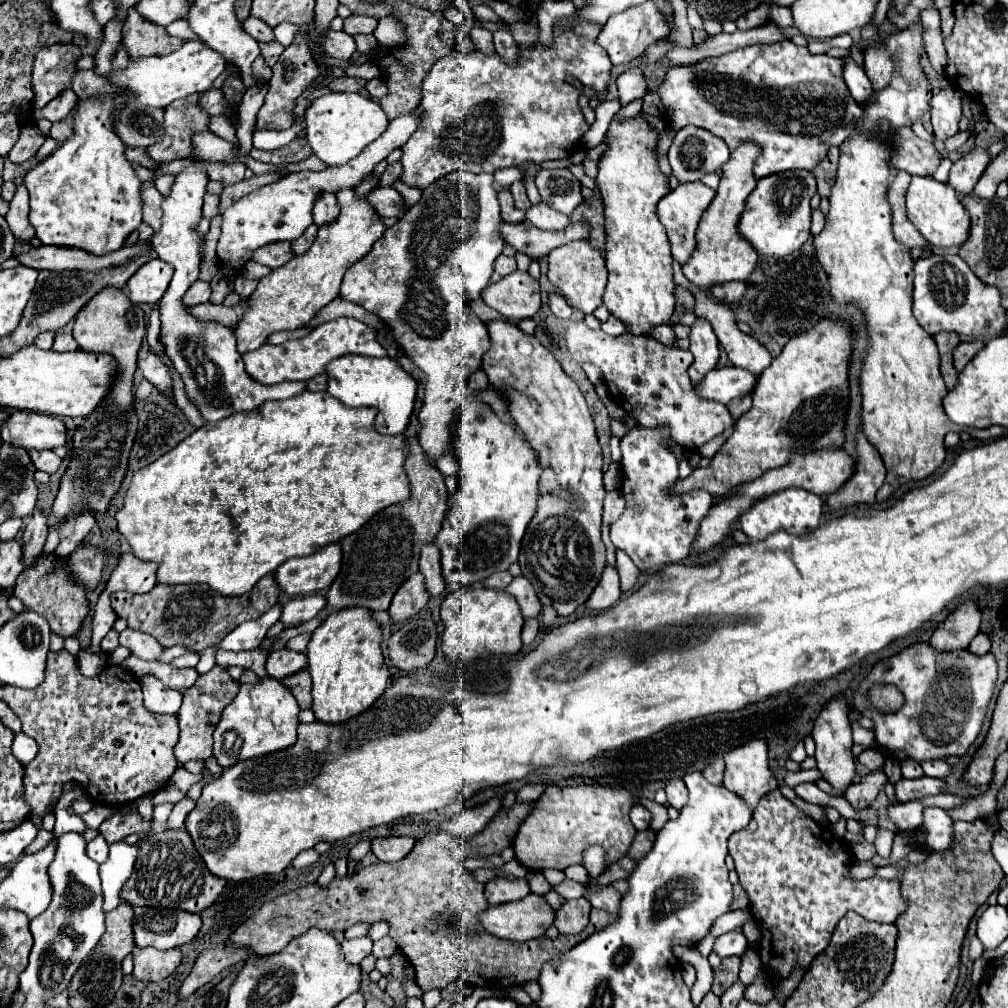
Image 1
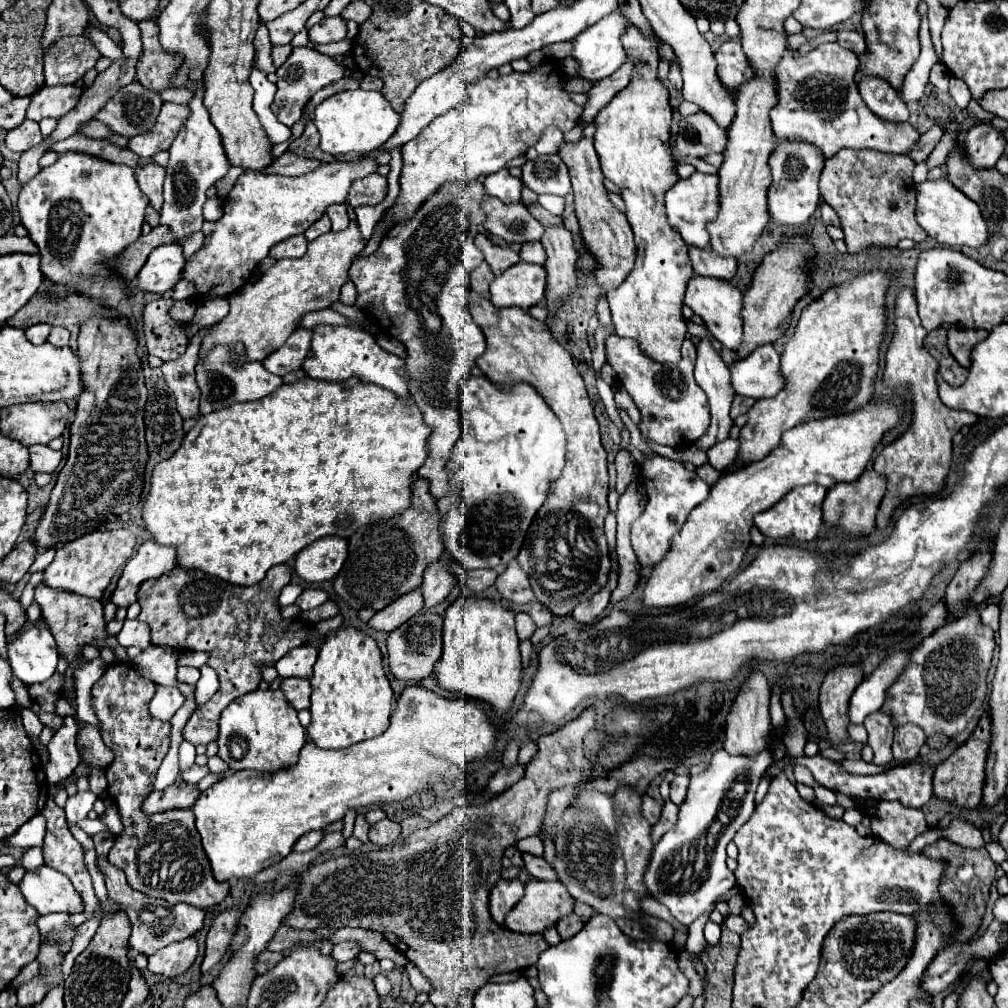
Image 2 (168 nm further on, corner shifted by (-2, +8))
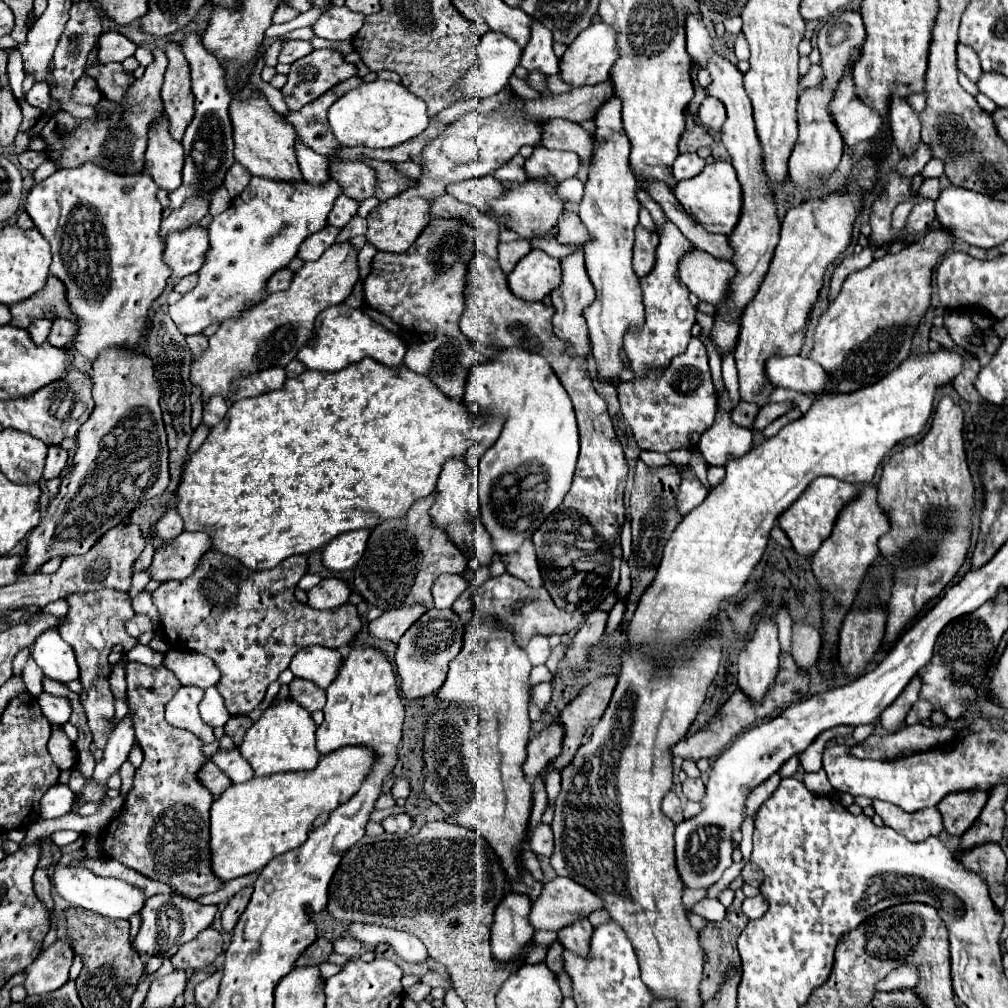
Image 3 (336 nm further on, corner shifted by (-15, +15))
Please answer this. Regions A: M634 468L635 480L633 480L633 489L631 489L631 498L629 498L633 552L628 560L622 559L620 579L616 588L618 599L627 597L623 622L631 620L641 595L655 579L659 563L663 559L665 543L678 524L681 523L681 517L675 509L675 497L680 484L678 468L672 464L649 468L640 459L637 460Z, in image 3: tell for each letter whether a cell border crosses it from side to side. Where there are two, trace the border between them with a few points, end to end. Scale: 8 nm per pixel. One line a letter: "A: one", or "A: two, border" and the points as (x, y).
A: two, border (628, 560), (631, 589), (627, 597)

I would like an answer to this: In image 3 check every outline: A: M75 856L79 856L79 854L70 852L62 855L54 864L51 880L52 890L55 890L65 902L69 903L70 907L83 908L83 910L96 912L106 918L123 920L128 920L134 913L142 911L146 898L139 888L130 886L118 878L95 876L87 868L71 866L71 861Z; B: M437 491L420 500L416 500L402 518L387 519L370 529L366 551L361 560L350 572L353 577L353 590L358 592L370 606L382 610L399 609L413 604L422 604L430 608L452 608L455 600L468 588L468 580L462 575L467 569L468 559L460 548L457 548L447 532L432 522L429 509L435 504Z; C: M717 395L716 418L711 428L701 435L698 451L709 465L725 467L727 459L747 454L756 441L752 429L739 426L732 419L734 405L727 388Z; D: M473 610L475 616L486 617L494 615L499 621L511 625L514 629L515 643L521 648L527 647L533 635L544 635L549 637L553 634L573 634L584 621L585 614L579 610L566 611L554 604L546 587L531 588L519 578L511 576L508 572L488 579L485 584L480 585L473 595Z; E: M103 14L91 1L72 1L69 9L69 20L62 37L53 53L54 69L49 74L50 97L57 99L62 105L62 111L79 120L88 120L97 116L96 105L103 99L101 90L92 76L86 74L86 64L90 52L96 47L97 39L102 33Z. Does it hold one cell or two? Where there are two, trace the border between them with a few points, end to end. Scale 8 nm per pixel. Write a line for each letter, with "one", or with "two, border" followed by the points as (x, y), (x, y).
A: one
B: two, border (461, 574), (445, 572), (433, 581), (430, 594), (434, 606)
C: one
D: one
E: two, border (85, 74), (74, 84), (70, 97), (75, 103), (93, 105), (95, 107)

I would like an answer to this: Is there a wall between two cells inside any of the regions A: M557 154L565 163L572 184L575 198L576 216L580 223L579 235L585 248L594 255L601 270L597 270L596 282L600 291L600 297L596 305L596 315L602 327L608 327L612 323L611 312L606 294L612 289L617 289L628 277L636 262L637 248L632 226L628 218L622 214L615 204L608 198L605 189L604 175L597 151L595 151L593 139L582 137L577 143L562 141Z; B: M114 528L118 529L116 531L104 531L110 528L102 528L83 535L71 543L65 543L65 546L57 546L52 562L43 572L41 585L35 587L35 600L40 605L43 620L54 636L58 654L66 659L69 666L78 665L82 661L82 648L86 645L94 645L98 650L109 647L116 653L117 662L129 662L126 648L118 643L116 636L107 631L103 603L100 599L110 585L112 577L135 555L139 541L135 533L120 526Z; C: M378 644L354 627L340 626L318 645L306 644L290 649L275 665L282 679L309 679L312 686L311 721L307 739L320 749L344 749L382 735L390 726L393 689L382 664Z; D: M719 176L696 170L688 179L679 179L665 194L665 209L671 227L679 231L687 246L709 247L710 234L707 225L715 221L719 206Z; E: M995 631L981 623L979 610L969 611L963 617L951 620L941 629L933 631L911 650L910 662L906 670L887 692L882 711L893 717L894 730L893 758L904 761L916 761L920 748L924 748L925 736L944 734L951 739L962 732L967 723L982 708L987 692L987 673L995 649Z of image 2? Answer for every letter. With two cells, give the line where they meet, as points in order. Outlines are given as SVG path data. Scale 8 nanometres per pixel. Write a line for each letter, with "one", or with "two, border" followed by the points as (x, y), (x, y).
A: one
B: two, border (41, 584), (70, 592), (99, 600)
C: two, border (318, 645), (317, 657), (312, 667), (310, 680)
D: one
E: two, border (896, 727), (899, 724), (913, 722), (925, 735)

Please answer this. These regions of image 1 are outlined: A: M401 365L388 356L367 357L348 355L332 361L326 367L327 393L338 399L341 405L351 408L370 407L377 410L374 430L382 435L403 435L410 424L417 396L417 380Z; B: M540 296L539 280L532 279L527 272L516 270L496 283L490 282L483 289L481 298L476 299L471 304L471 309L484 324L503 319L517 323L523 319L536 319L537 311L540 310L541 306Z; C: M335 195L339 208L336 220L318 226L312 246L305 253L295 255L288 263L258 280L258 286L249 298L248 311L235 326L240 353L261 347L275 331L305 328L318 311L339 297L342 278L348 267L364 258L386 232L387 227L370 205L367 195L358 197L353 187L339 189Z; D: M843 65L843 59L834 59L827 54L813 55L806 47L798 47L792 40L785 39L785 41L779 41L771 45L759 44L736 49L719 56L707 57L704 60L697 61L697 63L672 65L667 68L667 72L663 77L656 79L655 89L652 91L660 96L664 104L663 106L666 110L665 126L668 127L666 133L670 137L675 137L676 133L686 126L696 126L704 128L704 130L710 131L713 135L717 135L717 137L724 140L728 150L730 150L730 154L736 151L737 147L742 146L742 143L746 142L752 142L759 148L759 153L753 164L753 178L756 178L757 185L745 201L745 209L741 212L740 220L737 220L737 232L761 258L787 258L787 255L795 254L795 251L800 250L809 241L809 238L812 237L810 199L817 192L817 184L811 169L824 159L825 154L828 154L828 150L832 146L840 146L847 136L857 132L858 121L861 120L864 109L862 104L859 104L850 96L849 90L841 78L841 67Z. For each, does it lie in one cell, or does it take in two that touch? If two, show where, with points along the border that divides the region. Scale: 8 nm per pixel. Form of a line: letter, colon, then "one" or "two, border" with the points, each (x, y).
A: one
B: two, border (480, 298), (492, 308), (504, 318)
C: one
D: two, border (810, 171), (804, 169), (786, 170), (757, 180)

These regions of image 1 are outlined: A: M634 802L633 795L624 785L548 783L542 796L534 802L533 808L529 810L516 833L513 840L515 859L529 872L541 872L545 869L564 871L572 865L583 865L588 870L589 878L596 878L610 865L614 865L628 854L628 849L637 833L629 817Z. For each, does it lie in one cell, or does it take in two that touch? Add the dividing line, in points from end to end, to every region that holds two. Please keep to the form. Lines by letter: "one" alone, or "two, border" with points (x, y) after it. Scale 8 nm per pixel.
A: two, border (583, 864), (583, 852), (589, 846), (597, 845), (604, 852), (604, 864), (607, 867)

